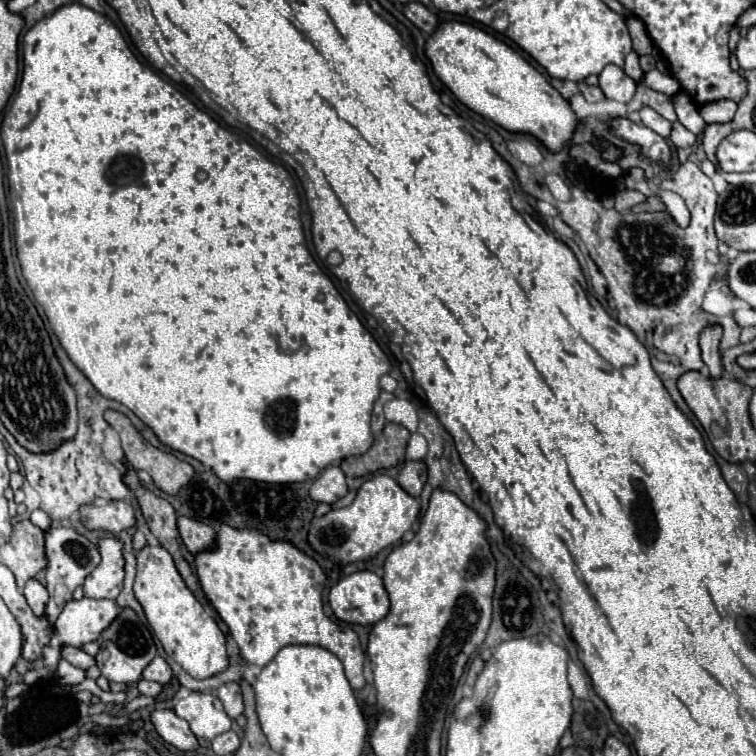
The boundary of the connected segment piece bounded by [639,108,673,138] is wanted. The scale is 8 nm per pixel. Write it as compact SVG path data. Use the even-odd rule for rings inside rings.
M641 108L639 114L641 114L641 122L643 122L645 126L649 126L651 130L655 130L655 132L661 134L663 138L669 138L671 128L673 128L673 122L665 120L663 116L659 116L653 108Z

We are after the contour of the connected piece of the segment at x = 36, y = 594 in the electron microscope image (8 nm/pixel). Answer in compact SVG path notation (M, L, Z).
M29 580L27 586L23 588L23 596L25 596L25 600L31 606L35 616L45 614L45 604L49 600L49 594L47 594L47 588L43 584L39 584L37 580Z

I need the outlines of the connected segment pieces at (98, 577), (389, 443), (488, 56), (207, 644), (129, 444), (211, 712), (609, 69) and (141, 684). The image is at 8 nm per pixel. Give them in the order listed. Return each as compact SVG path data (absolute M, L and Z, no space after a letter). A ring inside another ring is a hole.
M117 538L99 542L101 564L85 578L83 590L87 598L115 600L123 588L123 544Z
M385 424L383 434L373 442L369 452L345 458L341 462L341 470L347 476L365 476L377 472L381 468L393 468L405 462L405 448L409 442L409 430L401 424Z
M441 22L425 52L439 80L473 112L515 134L535 136L549 152L571 142L579 126L569 102L519 52L485 30L465 22Z
M145 546L137 552L137 578L135 596L145 610L149 626L163 644L163 650L173 658L187 674L197 680L221 674L229 666L225 650L225 634L209 612L199 604L193 592L185 586L179 576L173 558L161 546Z
M107 410L107 412L105 412L105 420L119 432L121 444L123 444L123 452L125 452L125 458L129 458L127 462L129 462L135 470L145 470L145 472L149 472L149 476L153 478L155 486L161 488L163 492L167 492L167 494L177 494L177 492L193 478L195 470L191 468L191 464L187 464L187 462L175 458L173 454L163 452L163 450L151 446L147 440L143 440L143 436L139 434L139 430L131 424L131 420L129 420L125 414L115 412L115 410Z
M191 692L175 704L175 714L189 722L197 738L213 740L215 736L231 730L231 718L225 714L223 704L217 696L205 692Z
M605 66L599 74L599 88L603 90L605 98L617 102L629 102L635 94L637 84L619 68L619 66Z
M139 680L137 682L137 688L143 696L157 696L161 692L161 684L157 682L149 682L149 680Z

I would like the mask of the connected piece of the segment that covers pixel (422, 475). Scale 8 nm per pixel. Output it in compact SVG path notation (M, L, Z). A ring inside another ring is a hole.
M407 460L403 470L397 476L399 486L413 498L417 498L421 494L425 480L427 480L427 466L425 466L425 462L411 462L411 460Z

